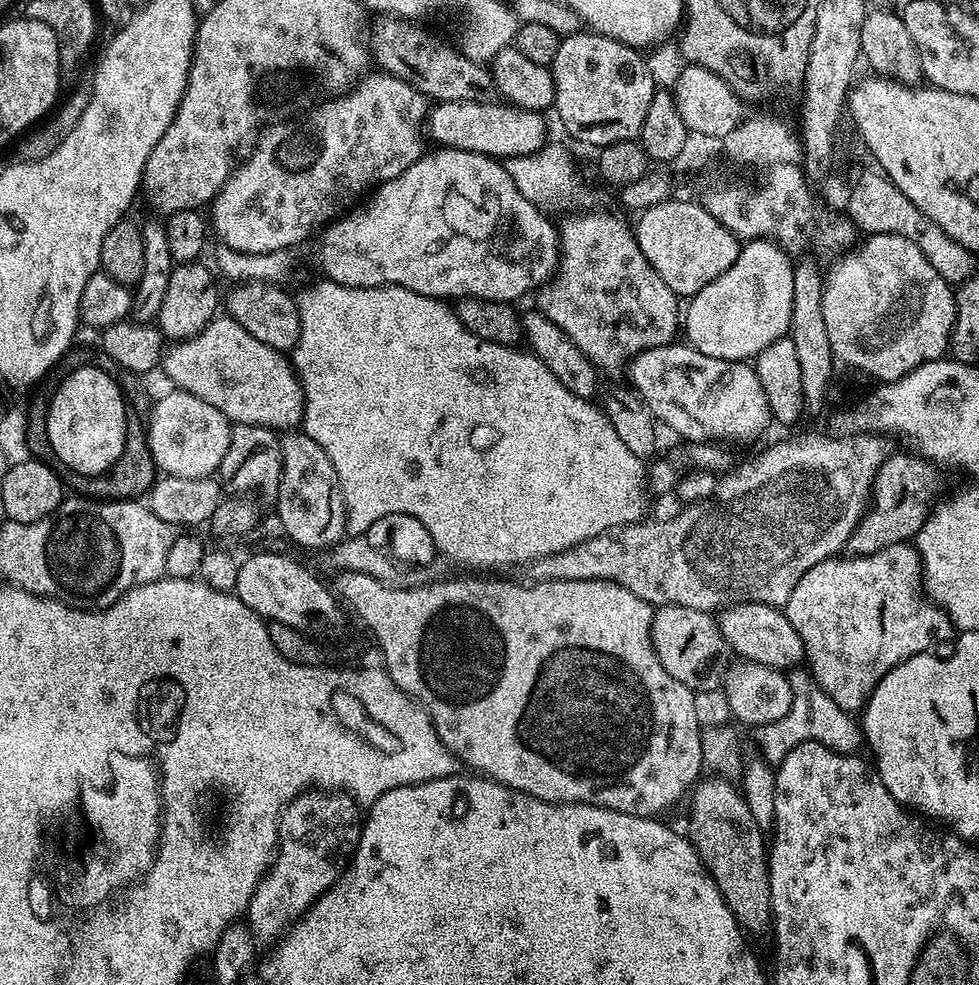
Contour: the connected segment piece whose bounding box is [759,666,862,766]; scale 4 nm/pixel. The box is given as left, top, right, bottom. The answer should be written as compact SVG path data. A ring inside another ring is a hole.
M797 666L787 673L788 681L792 687L792 709L777 724L766 724L759 729L760 748L764 760L772 766L779 765L781 760L798 746L807 740L818 742L827 748L841 754L852 754L856 747L862 744L862 728L856 724L849 713L842 711L838 705L816 685L816 679L811 671Z

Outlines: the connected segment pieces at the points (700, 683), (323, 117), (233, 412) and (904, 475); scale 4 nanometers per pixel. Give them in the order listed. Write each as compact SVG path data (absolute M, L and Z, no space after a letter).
M659 605L652 614L650 638L654 654L658 654L658 660L662 662L666 674L670 674L670 678L678 678L682 686L703 693L702 691L708 692L715 684L717 687L721 683L721 672L725 667L724 655L729 655L730 649L713 613L694 610L690 606Z
M372 70L363 78L357 79L350 91L335 98L325 99L325 101L325 104L317 110L316 116L306 117L301 124L273 122L267 125L267 127L255 137L254 145L256 144L256 149L254 149L245 160L243 157L243 159L233 167L232 173L228 176L228 180L222 186L222 190L217 194L216 199L213 200L210 205L210 211L212 211L212 216L210 212L210 228L214 233L215 239L216 236L220 239L218 241L221 245L233 248L238 252L245 252L246 254L266 254L267 252L292 250L295 244L302 243L312 231L315 233L321 226L331 224L345 209L355 205L365 194L371 193L378 182L383 182L390 178L398 178L398 174L402 174L402 170L406 170L409 166L414 166L414 162L418 162L418 158L424 155L426 151L426 145L424 145L426 136L424 131L430 111L430 100L412 83L408 83L400 77L394 77L388 72Z
M227 314L217 315L197 336L173 343L162 357L162 372L176 383L173 385L179 391L194 394L202 398L202 402L210 402L214 410L222 410L232 424L296 430L304 423L304 390L291 359L285 353L258 342L258 338L251 336L237 320Z
M907 451L897 456L885 455L882 466L872 480L872 494L867 512L850 534L846 548L853 556L874 554L886 546L911 541L920 532L922 525L937 503L940 492L940 476L937 465L920 459Z

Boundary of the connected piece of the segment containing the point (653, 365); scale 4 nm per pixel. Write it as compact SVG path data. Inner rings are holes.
M673 342L639 352L627 365L627 372L631 387L653 417L663 427L665 424L677 432L681 441L697 444L707 440L756 440L773 423L756 369L743 360L710 358L687 342Z

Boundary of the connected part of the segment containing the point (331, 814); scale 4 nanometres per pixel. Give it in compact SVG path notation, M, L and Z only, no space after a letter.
M309 790L285 806L276 859L258 882L246 913L247 926L261 945L283 937L310 905L336 884L356 853L361 827L361 805L343 792Z

